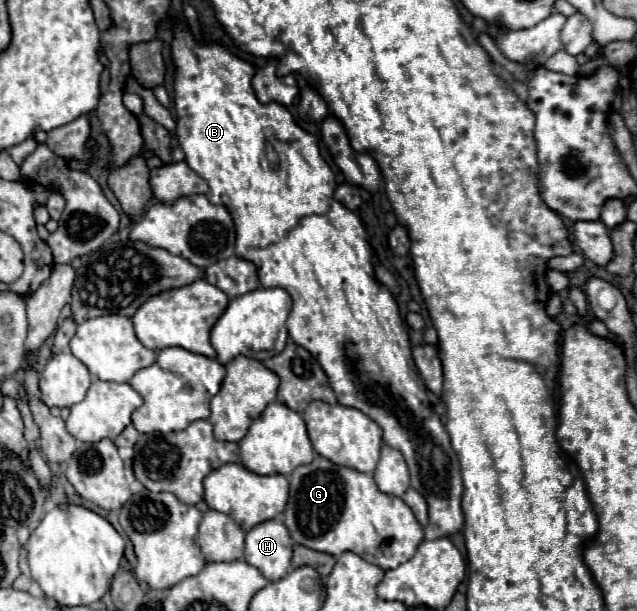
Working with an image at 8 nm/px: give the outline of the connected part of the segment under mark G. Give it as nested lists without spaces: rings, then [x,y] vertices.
[[[314,456],[310,464],[298,466],[288,480],[290,500],[282,520],[290,536],[306,548],[332,556],[354,552],[366,562],[390,570],[410,560],[424,540],[424,530],[414,520],[410,508],[406,508],[406,502],[380,492],[372,474],[336,466],[322,456]]]

